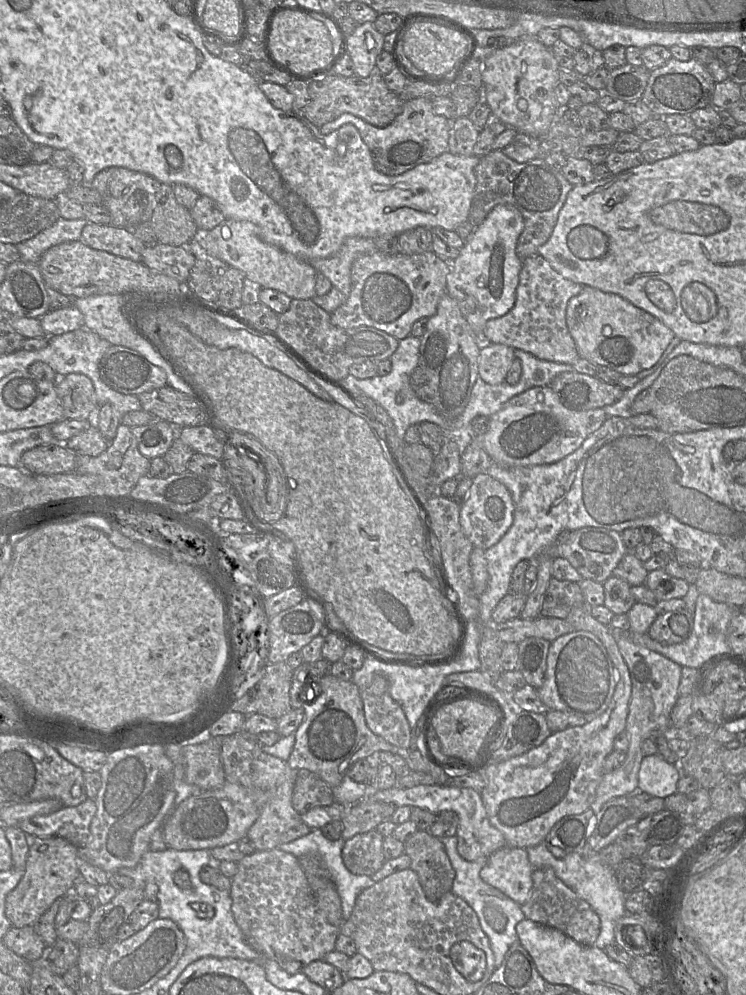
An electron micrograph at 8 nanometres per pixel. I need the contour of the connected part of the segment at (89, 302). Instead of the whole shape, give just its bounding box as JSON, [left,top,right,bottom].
[72,294,196,396]

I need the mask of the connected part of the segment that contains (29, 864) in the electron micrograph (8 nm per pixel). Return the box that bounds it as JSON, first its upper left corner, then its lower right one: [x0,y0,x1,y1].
[5,837,80,927]

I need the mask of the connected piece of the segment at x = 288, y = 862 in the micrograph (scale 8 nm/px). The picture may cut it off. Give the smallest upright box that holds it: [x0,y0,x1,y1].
[230,848,341,966]

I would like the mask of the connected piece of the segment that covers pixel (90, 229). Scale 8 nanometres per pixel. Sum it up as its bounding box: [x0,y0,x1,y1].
[80,222,147,262]

